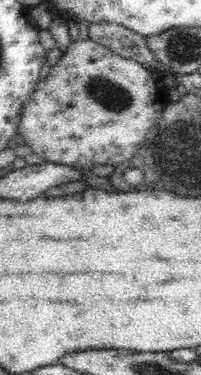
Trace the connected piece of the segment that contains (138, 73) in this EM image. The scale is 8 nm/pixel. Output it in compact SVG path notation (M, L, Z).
M78 39L50 67L48 76L40 77L37 89L23 105L17 133L25 140L25 146L46 162L89 171L100 165L115 167L134 157L142 143L149 140L148 134L170 101L168 90L165 77L157 71L145 69L96 41Z

